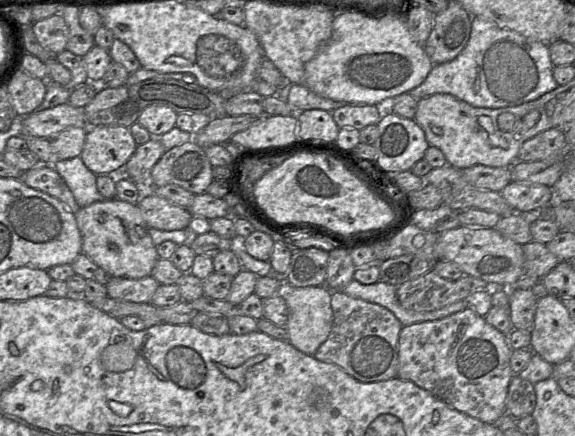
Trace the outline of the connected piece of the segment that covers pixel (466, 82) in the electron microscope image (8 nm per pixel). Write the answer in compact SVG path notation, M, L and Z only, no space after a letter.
M472 16L470 38L465 48L452 61L434 64L426 79L408 93L418 101L433 94L447 93L479 108L518 106L536 100L559 86L553 77L553 68L548 44L501 28L493 21Z

